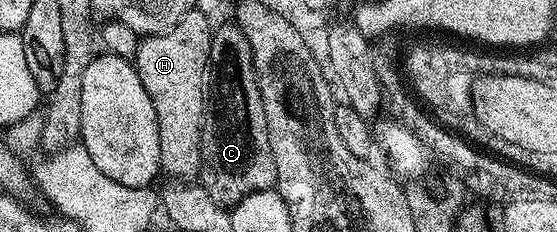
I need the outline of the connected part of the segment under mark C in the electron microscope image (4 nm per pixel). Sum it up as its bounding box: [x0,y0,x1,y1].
[197,23,277,207]

